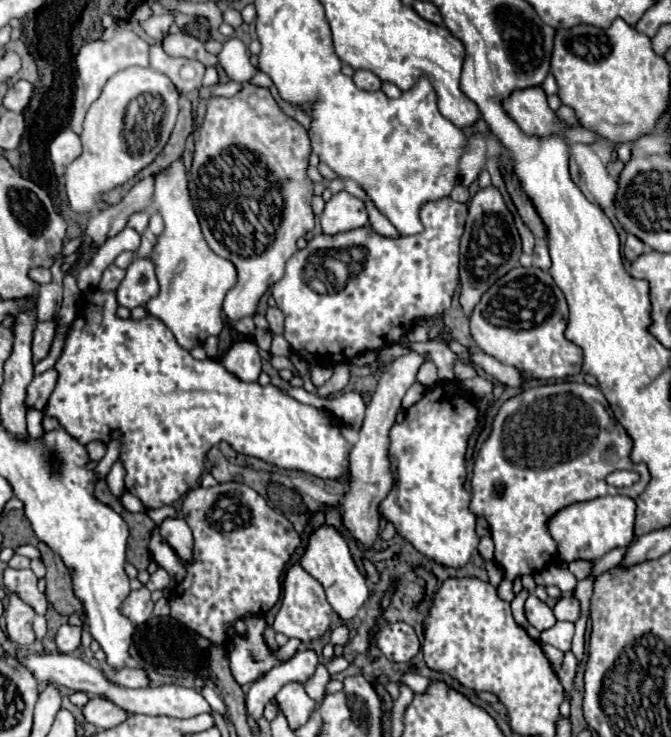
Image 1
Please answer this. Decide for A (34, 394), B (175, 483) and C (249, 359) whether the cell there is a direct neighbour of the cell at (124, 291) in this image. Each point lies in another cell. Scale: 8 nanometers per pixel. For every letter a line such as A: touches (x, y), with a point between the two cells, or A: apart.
A: apart
B: touches (116, 298)
C: apart

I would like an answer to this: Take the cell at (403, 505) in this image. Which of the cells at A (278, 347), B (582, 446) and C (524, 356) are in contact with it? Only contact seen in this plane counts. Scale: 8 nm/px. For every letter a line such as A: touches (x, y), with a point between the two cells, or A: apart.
A: apart
B: touches (469, 507)
C: apart

